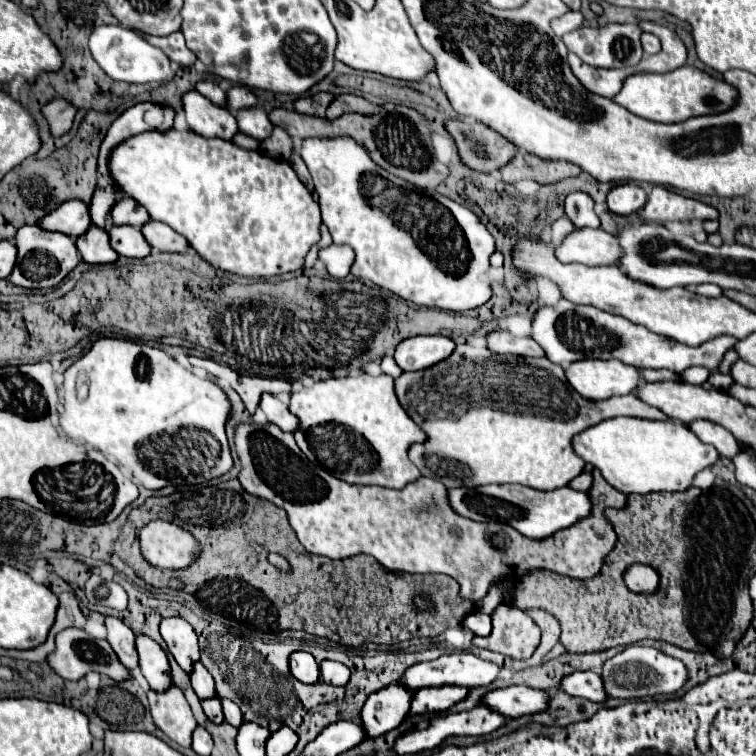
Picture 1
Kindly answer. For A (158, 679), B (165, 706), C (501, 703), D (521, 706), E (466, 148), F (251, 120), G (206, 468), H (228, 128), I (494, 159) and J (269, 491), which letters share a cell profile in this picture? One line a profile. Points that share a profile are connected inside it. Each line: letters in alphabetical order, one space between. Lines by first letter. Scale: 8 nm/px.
A
B
C D
E I
F
G
H
J

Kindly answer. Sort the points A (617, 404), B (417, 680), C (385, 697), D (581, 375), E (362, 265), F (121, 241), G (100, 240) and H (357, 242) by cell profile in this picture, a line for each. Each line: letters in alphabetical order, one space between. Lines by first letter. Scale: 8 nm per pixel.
A
B
C
D
E H
F
G

